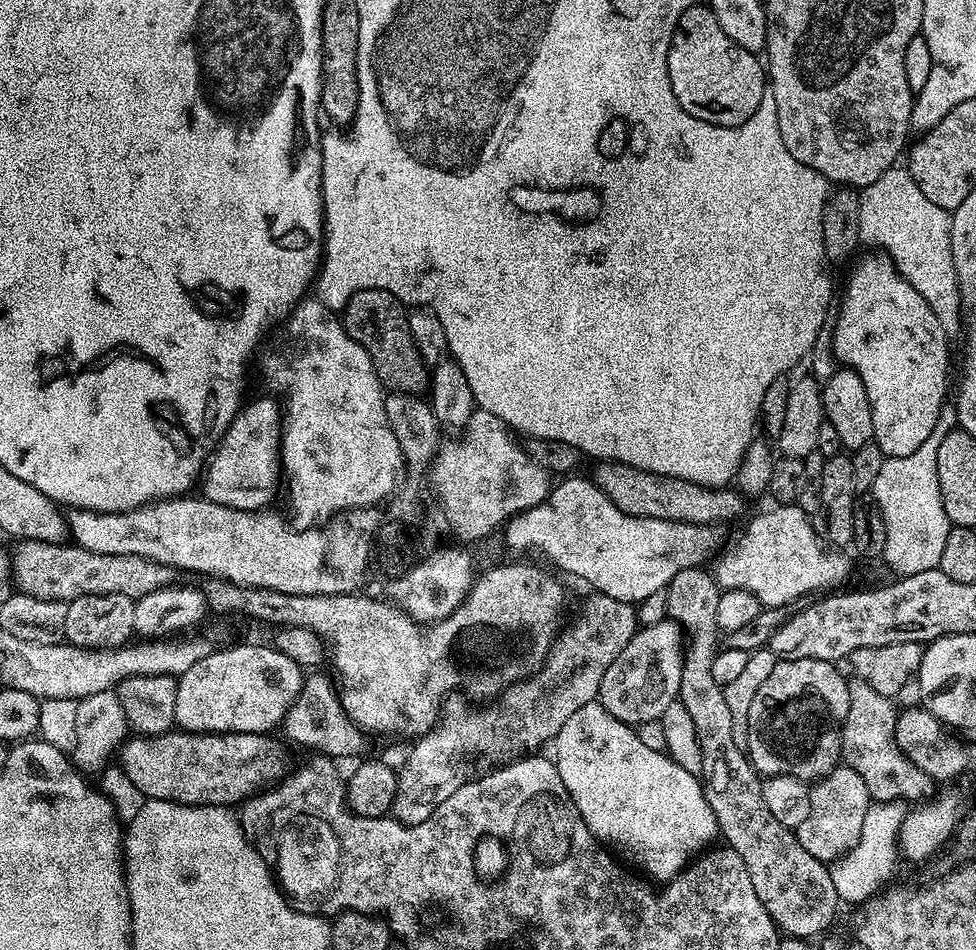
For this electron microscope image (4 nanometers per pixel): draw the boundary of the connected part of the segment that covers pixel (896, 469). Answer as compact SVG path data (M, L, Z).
M944 403L930 438L926 438L914 454L887 457L882 470L878 470L878 478L874 478L870 496L880 508L886 528L882 560L896 571L897 577L922 574L940 566L950 525L942 506L942 490L938 490L938 446L942 446L942 438L957 424L955 403Z

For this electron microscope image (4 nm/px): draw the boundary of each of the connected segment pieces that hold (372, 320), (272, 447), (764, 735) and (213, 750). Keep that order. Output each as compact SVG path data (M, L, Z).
M371 288L358 290L348 299L342 310L342 323L346 334L350 334L350 338L366 350L366 354L370 354L370 362L374 362L374 370L388 392L420 394L429 387L430 368L415 346L408 315L405 305L394 298L394 294L381 288Z
M252 400L243 405L237 412L230 426L224 431L224 437L215 441L210 455L207 457L199 481L203 499L218 502L218 506L230 506L234 510L258 512L269 507L268 504L276 496L276 487L282 484L282 469L280 467L280 425L282 423L282 408L272 400Z
M777 659L770 678L766 678L763 686L758 686L758 695L750 705L746 751L761 777L793 776L805 782L815 782L829 776L841 763L840 727L844 725L846 710L850 710L850 692L846 676L836 668L839 667L831 660Z
M183 730L163 732L157 736L132 734L120 744L118 760L120 756L120 768L124 771L125 778L141 792L141 797L150 800L172 800L176 804L236 806L289 771L288 756L284 753L283 746L274 737L275 735L263 732L186 732Z

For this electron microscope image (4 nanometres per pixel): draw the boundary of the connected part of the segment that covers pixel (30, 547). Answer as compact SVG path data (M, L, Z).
M21 540L15 545L16 549L11 549L10 555L12 558L12 582L19 591L25 592L27 596L34 596L42 598L43 600L63 600L65 602L73 600L74 598L82 598L86 594L126 594L126 598L131 600L140 600L146 594L150 594L159 588L166 588L173 583L174 572L173 569L168 568L165 564L155 564L153 560L146 558L138 558L134 554L98 554L94 550L86 550L80 547L75 542L61 542L59 544L51 544L50 542L42 542L41 540Z

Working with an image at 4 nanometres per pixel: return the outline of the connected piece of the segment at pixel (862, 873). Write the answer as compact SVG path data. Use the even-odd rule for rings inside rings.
M886 800L871 805L866 814L866 822L862 822L860 841L856 843L845 856L840 857L831 865L830 871L834 878L836 897L845 905L860 904L863 900L871 901L877 895L876 891L896 872L896 856L898 860L898 845L900 842L900 827L906 815L906 804L902 800Z

